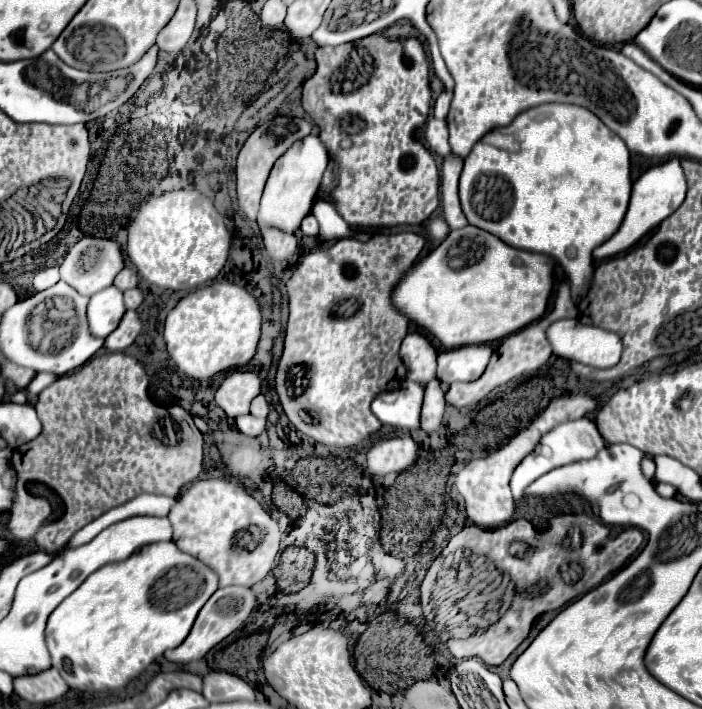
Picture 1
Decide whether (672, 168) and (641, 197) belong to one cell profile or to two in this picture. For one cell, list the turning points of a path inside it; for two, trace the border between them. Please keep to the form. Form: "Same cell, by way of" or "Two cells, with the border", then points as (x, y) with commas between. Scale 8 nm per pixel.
Same cell, by way of (644, 203)

